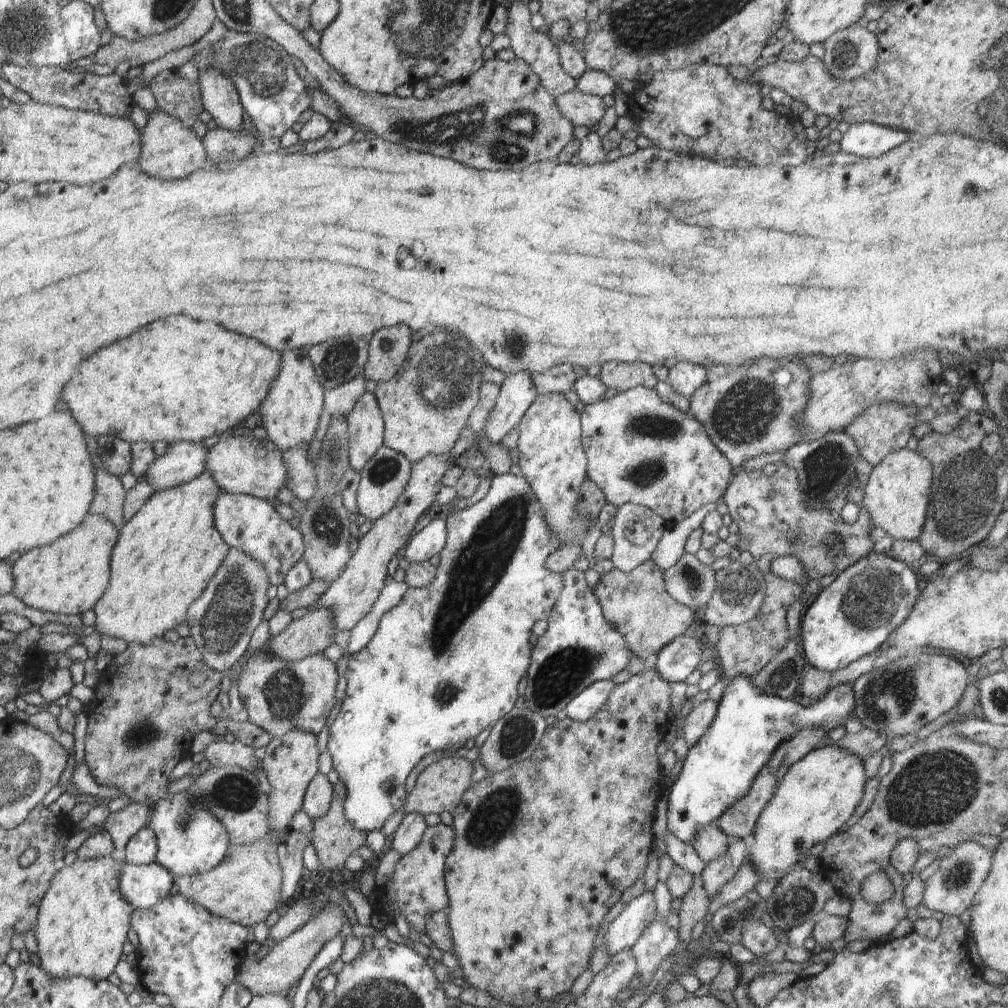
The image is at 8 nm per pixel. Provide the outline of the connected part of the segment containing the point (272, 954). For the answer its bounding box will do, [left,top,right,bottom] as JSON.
[233,901,347,996]

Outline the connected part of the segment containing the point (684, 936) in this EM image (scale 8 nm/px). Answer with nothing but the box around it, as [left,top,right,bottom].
[678,876,709,944]

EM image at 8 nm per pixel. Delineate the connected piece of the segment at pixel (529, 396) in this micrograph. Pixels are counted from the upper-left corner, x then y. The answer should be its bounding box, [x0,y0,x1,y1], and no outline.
[481,371,539,444]

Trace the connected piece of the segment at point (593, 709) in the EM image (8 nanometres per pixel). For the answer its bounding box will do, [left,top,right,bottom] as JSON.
[565,680,616,723]

